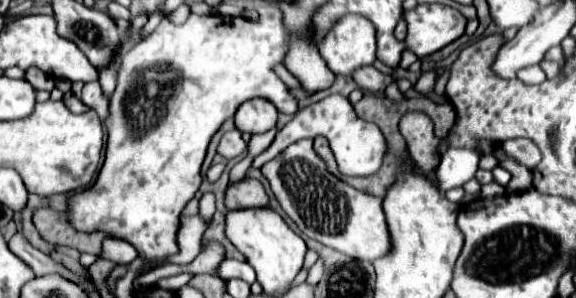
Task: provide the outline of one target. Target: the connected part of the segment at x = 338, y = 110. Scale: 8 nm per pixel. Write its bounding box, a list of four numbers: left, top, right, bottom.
[252,94,386,176]

